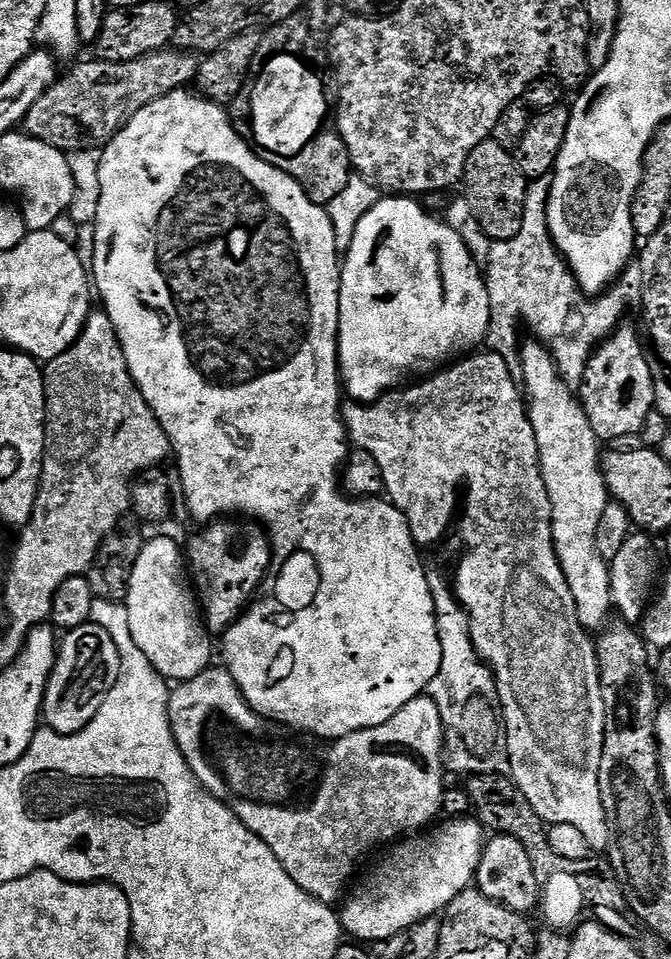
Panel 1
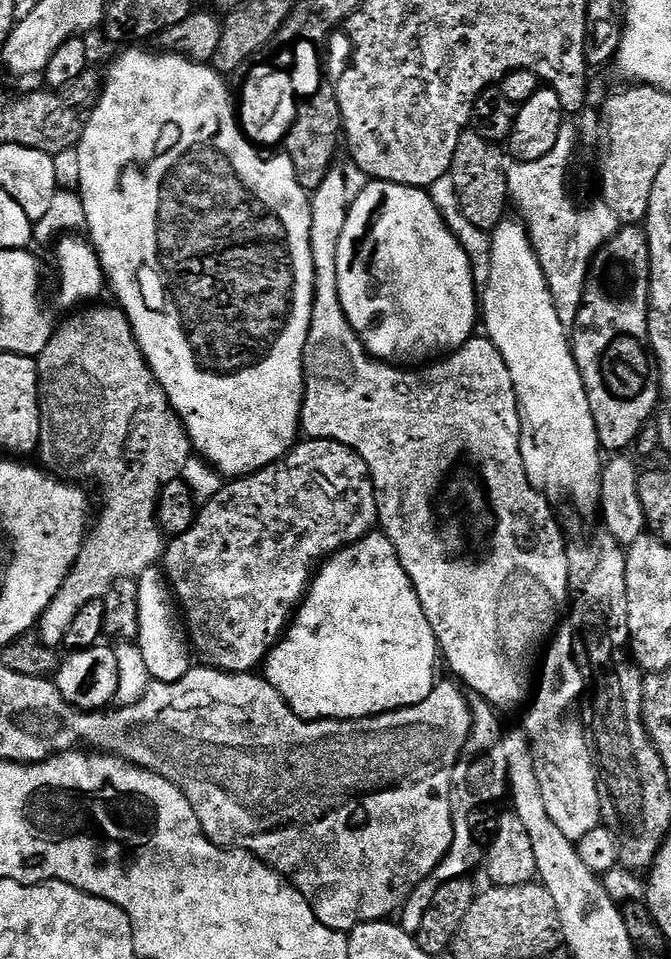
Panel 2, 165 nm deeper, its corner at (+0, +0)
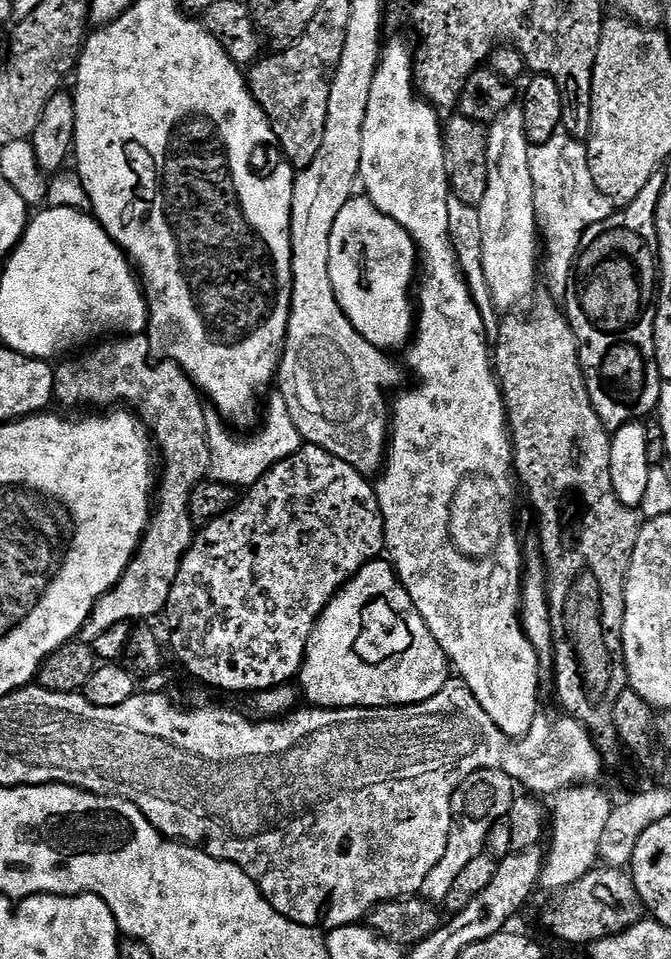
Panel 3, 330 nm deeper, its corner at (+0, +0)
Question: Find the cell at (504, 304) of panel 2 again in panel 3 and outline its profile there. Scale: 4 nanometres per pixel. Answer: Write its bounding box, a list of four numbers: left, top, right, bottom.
[478,107,538,310]

